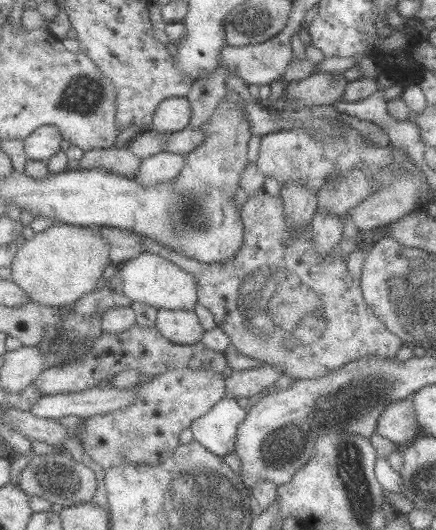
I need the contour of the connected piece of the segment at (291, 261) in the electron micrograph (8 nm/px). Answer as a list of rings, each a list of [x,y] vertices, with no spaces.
[[[258,188],[256,192],[247,196],[246,201],[241,206],[240,213],[243,224],[243,241],[236,254],[231,259],[225,260],[224,262],[201,263],[198,262],[198,260],[186,258],[185,256],[162,246],[159,242],[156,242],[151,238],[146,238],[145,236],[139,236],[141,238],[141,245],[144,247],[145,251],[157,254],[158,256],[163,256],[166,260],[171,260],[177,267],[180,267],[182,270],[185,270],[193,276],[195,283],[197,284],[197,303],[201,304],[211,312],[216,328],[220,328],[220,331],[224,332],[226,337],[230,337],[230,346],[234,346],[238,352],[244,356],[248,356],[248,358],[262,360],[265,365],[278,366],[281,368],[281,374],[288,376],[288,378],[311,379],[321,377],[327,372],[340,368],[343,364],[366,357],[378,357],[379,359],[393,358],[396,351],[401,347],[402,342],[394,334],[391,334],[384,327],[382,322],[379,322],[377,316],[366,304],[361,293],[360,281],[348,273],[348,270],[346,269],[346,258],[343,259],[340,256],[339,245],[331,248],[325,256],[321,257],[314,250],[311,241],[311,226],[309,224],[305,224],[299,231],[294,229],[289,231],[284,218],[283,200],[281,199],[281,196],[270,195],[263,188]]]

